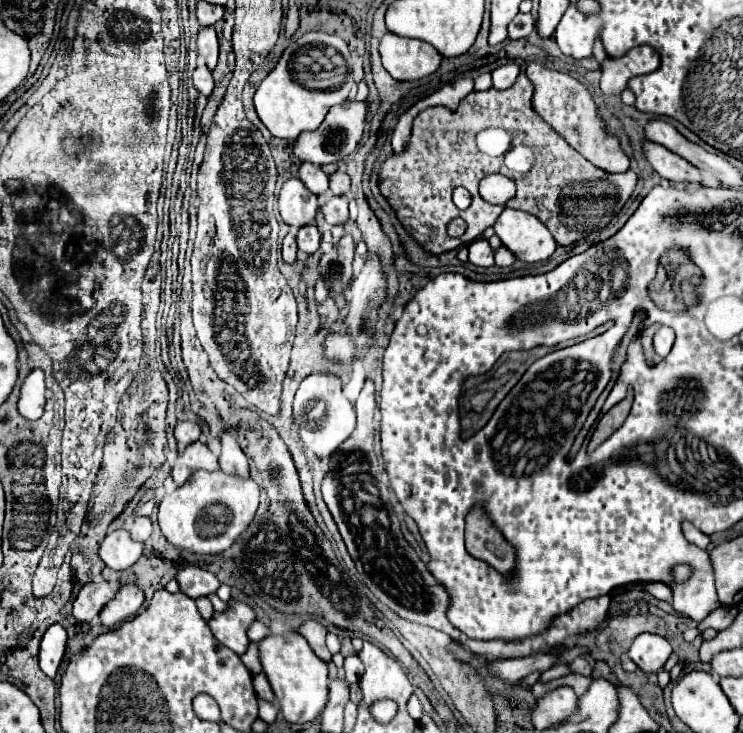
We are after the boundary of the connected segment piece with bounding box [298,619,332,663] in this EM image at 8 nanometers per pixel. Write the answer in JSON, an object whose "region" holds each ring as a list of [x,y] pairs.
{"region":[[[304,621],[300,627],[298,627],[298,633],[308,641],[308,645],[312,647],[312,651],[320,657],[320,659],[324,659],[326,663],[330,661],[330,651],[328,651],[328,647],[326,647],[326,643],[324,643],[324,637],[326,637],[326,627],[322,625],[322,623],[318,623],[318,621]]]}

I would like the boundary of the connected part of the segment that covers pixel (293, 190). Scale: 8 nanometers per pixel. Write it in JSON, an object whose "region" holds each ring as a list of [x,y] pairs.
{"region":[[[294,177],[282,185],[280,197],[278,197],[278,209],[280,209],[282,219],[290,227],[298,229],[314,221],[318,199],[314,197],[314,193],[306,191],[306,185],[300,179]]]}

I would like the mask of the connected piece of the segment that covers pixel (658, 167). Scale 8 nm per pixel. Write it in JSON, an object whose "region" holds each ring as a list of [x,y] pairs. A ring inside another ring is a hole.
{"region":[[[644,141],[642,143],[644,157],[648,163],[654,167],[654,171],[668,179],[668,181],[690,181],[690,183],[702,183],[700,181],[700,171],[688,163],[686,159],[678,157],[670,149],[654,143],[654,141]]]}

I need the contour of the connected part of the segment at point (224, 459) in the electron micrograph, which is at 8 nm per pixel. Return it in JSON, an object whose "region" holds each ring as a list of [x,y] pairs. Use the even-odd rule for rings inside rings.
{"region":[[[224,433],[220,439],[220,469],[228,475],[242,475],[246,479],[248,475],[248,459],[236,439],[230,433]]]}

